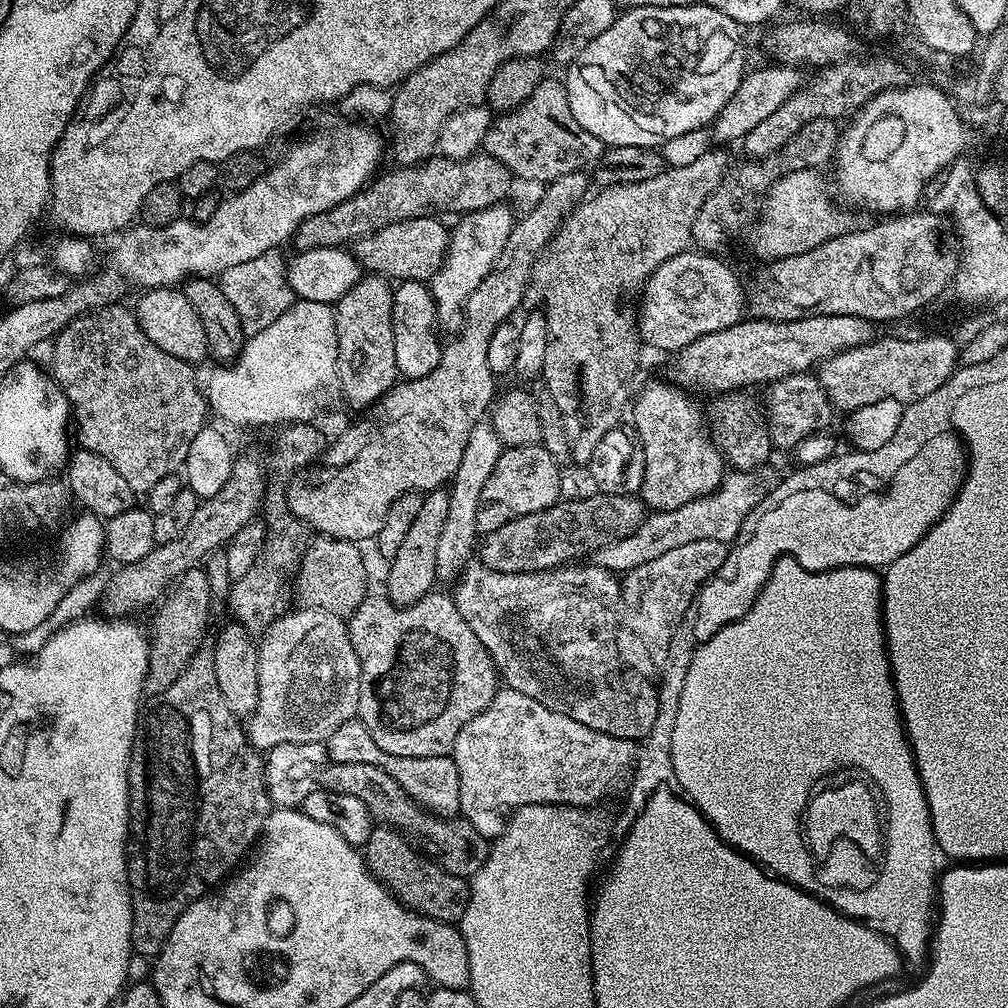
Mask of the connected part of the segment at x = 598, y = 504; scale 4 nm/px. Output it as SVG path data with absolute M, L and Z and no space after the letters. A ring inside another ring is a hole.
M596 492L581 500L561 499L546 510L522 514L498 530L483 533L478 544L478 556L485 568L508 574L518 572L548 572L575 561L583 552L595 553L612 540L621 540L638 531L646 515L646 505L639 495L623 496Z

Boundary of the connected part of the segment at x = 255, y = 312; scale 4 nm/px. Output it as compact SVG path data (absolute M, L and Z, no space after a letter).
M281 247L271 248L249 262L228 267L219 277L220 289L237 311L245 335L260 333L295 303L296 297L287 276L287 261L282 253Z

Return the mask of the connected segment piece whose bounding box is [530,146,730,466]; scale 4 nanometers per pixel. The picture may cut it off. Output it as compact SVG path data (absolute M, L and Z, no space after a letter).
M720 146L713 147L702 158L691 164L691 166L678 166L677 168L665 167L664 171L659 172L654 178L648 178L646 182L634 182L633 184L619 184L609 188L599 189L595 194L579 201L569 211L566 219L560 228L557 229L556 235L552 241L544 247L543 252L536 259L536 266L532 271L530 281L530 296L536 300L544 300L542 311L544 321L546 322L546 358L542 369L542 379L548 388L550 398L558 402L560 411L564 413L564 429L568 435L568 445L572 447L571 459L577 460L580 466L587 465L588 460L594 454L594 446L602 442L602 438L609 430L617 427L620 420L625 419L626 409L630 404L629 396L620 396L614 404L584 404L580 396L576 396L576 356L568 354L568 338L562 326L564 320L564 300L578 300L574 296L574 288L586 288L596 290L596 294L602 288L610 288L610 282L616 280L616 276L622 276L622 264L620 260L632 260L632 280L636 283L636 278L642 276L642 272L648 270L658 270L662 262L674 258L679 252L689 251L692 239L692 223L696 221L698 210L710 198L712 191L719 186L722 178L728 172L730 161L724 153L725 149Z

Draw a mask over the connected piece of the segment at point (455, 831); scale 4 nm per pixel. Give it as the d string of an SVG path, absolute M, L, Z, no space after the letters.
M329 762L320 775L319 787L334 790L338 794L351 794L366 802L373 821L377 825L396 829L417 852L441 864L447 872L465 878L472 877L486 862L490 851L489 837L478 834L470 821L463 818L445 818L423 808L386 770L378 766L365 766L359 762L334 764Z

